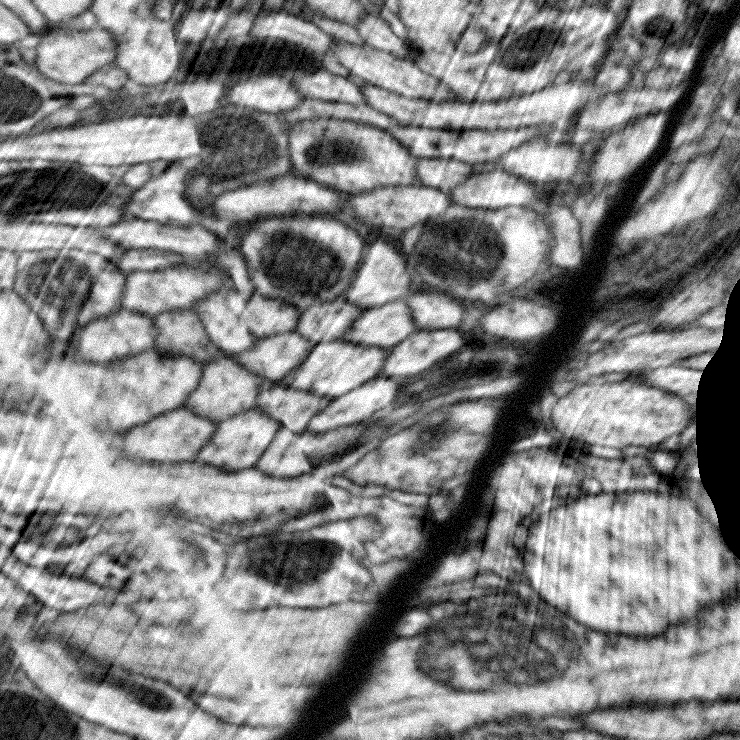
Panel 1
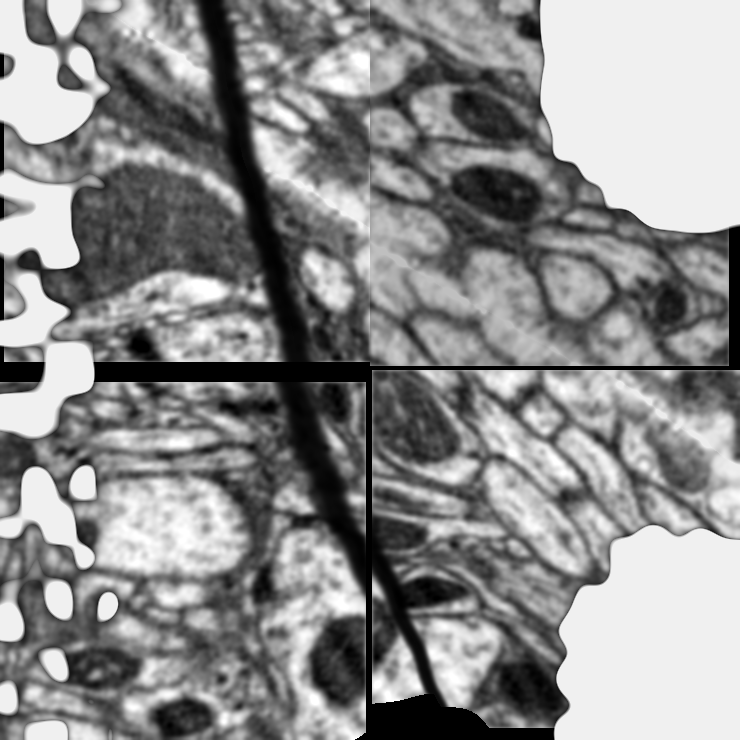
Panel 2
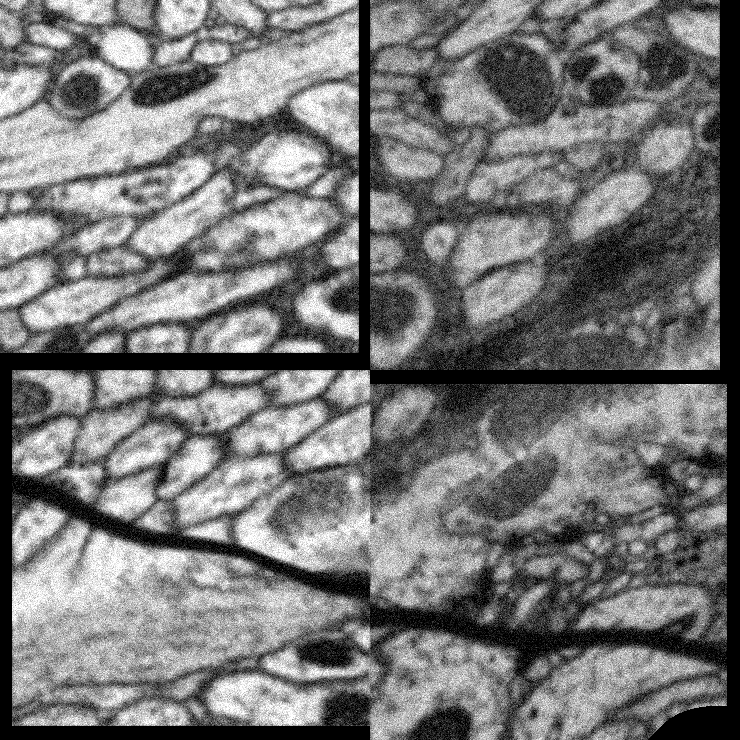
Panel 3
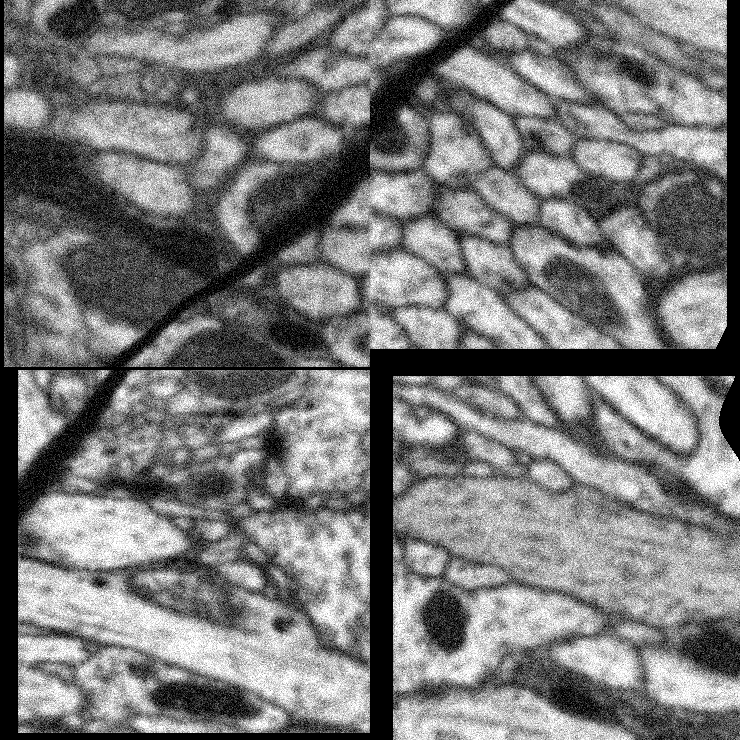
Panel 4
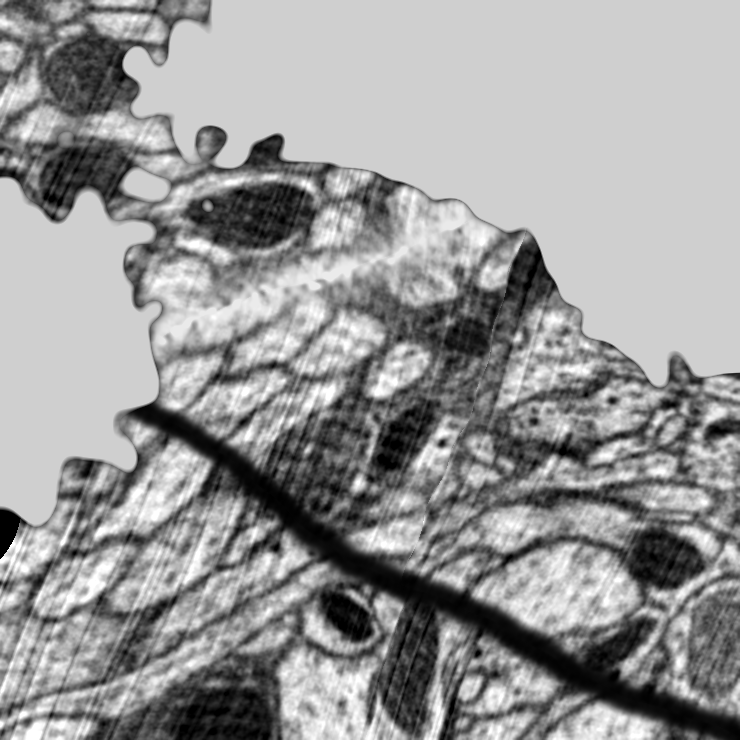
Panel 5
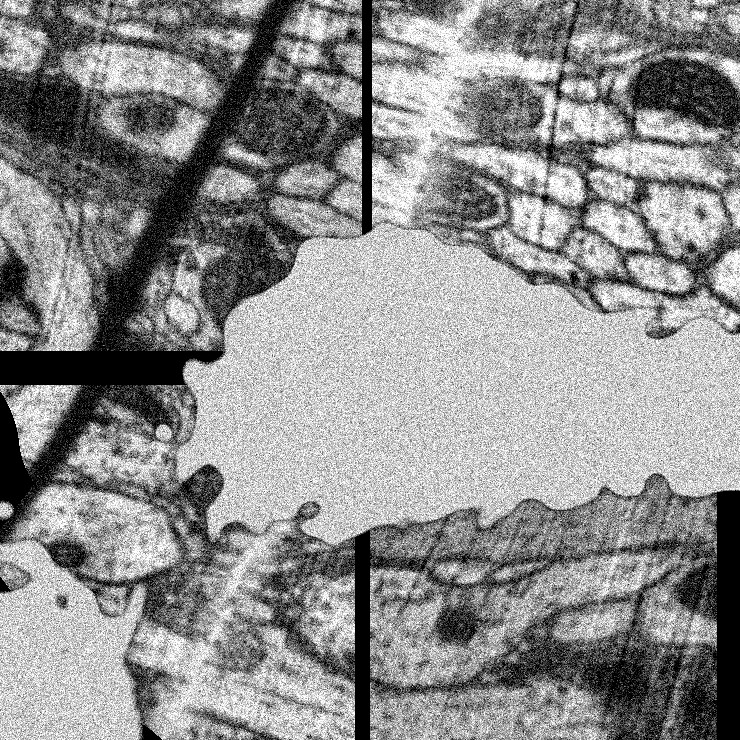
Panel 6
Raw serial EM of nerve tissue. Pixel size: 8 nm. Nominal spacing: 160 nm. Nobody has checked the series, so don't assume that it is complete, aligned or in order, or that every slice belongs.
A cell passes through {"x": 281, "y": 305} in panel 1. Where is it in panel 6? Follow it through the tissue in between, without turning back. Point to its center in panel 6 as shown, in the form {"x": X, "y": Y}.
{"x": 531, "y": 260}

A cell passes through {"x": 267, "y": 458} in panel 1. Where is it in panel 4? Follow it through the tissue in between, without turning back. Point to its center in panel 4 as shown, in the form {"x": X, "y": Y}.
{"x": 434, "y": 331}

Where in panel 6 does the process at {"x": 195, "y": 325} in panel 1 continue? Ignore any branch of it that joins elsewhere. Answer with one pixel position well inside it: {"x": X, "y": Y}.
{"x": 591, "y": 253}

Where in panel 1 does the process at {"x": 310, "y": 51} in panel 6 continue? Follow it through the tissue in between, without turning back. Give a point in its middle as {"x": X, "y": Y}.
{"x": 441, "y": 174}

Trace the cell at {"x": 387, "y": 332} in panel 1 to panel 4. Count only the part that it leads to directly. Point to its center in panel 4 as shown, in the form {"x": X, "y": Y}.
{"x": 366, "y": 252}

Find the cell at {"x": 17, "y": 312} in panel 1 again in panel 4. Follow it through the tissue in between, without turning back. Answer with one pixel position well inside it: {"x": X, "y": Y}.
{"x": 628, "y": 234}

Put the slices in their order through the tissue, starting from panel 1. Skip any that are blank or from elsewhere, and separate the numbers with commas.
1, 6, 4, 3, 2, 5

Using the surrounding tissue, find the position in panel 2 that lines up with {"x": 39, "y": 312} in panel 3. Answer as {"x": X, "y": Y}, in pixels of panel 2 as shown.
{"x": 696, "y": 260}

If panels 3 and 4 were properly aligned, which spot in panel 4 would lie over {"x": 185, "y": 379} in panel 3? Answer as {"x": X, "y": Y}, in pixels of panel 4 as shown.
{"x": 463, "y": 166}

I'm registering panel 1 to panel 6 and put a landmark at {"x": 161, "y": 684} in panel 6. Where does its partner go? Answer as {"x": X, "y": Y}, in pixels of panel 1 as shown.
{"x": 565, "y": 735}

